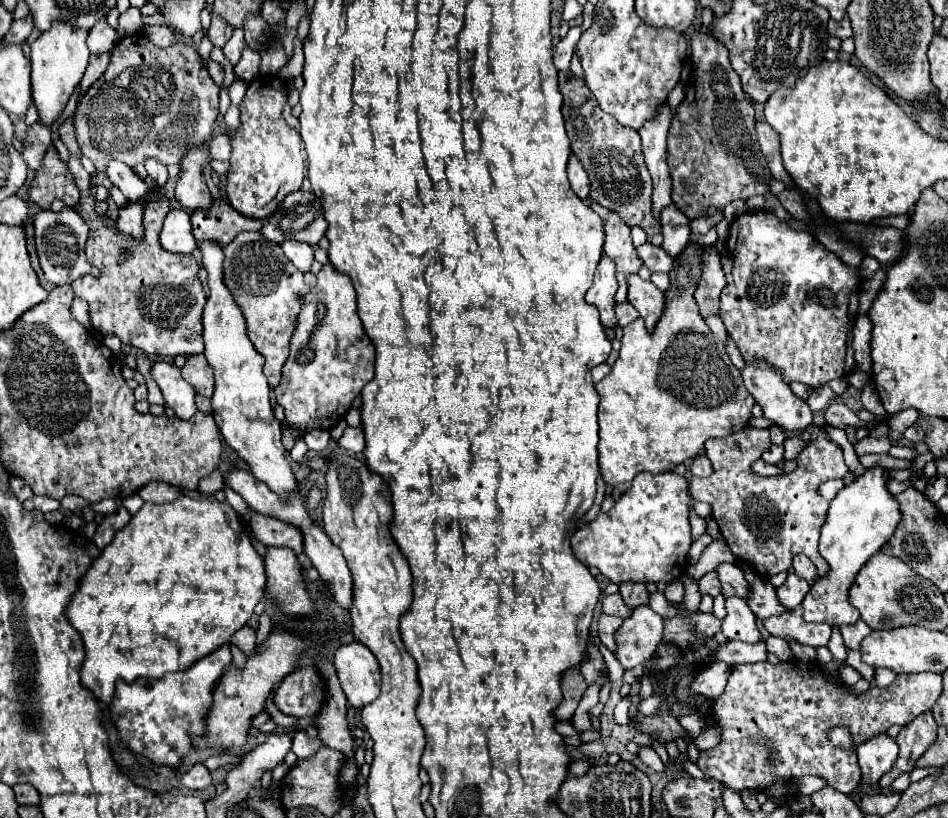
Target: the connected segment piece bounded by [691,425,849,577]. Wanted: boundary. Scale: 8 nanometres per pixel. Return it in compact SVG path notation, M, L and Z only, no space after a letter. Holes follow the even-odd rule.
M743 427L727 439L709 439L705 455L713 463L713 475L691 479L691 497L705 501L705 489L721 489L711 501L713 515L719 523L721 535L731 547L737 559L751 563L763 577L789 571L795 553L809 553L809 559L819 569L819 575L827 571L827 563L817 551L819 527L827 515L829 503L815 491L819 481L841 479L847 475L843 451L831 439L815 439L799 454L797 469L777 477L759 477L751 471L751 463L761 457L765 447L770 447L770 433L767 429ZM781 545L781 547L777 547Z

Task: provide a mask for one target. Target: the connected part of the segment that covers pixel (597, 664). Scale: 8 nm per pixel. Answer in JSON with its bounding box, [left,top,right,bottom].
[581,653,609,687]

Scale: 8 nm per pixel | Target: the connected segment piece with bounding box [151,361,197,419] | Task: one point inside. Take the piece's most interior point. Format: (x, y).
(179, 395)

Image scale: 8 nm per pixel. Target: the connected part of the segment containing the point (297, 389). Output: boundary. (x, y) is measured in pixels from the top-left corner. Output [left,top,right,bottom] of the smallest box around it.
[273,263,375,449]

